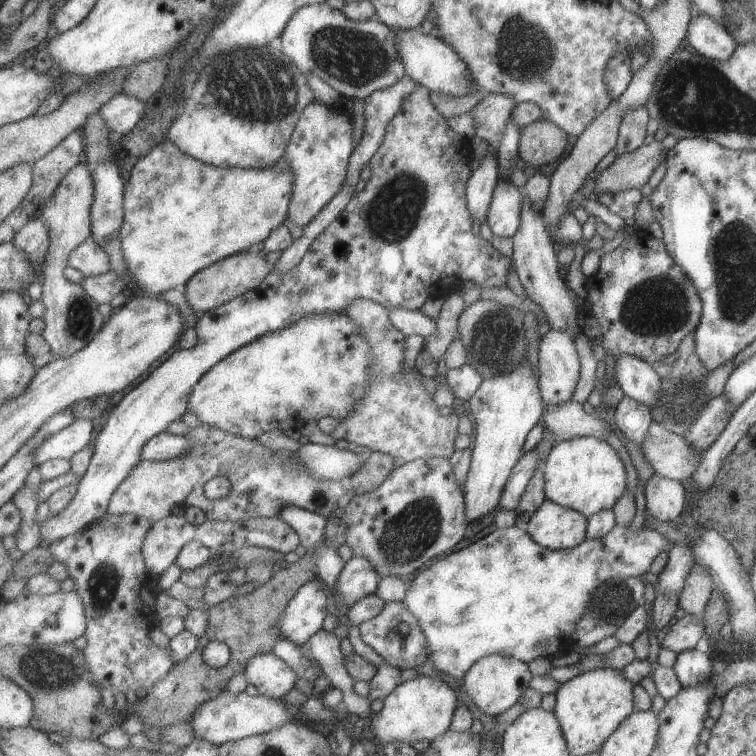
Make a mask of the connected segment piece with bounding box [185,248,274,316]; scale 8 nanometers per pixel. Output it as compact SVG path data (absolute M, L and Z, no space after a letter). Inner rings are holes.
M263 248L259 252L256 250L242 252L199 271L185 286L185 297L195 314L201 316L207 311L213 311L214 308L222 307L234 298L258 288L274 270L274 266L271 266L265 260L266 253Z

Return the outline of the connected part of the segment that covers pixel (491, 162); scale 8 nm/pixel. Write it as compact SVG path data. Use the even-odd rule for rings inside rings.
M491 152L479 160L481 161L481 165L470 176L466 188L467 210L470 213L470 217L477 224L486 222L492 190L500 179L496 164L497 159Z

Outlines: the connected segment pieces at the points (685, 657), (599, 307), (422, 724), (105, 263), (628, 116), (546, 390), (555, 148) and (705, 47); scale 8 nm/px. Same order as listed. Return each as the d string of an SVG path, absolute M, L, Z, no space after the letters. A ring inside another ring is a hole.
M694 648L676 654L672 666L677 680L683 687L688 687L705 680L712 672L713 657Z
M632 229L631 235L614 250L600 255L598 271L586 277L587 294L582 310L599 324L602 348L609 354L608 361L629 353L656 365L667 354L673 354L683 336L693 333L699 324L702 306L693 283L666 252L663 241L652 235L645 237L645 234L646 229Z
M418 675L401 683L384 699L381 712L372 717L370 725L363 725L364 732L369 738L374 737L379 746L393 741L409 744L415 740L432 741L449 730L458 705L455 691L445 682L435 677Z
M95 238L86 240L71 252L69 266L79 270L86 277L99 276L112 270L110 254Z
M643 105L626 110L620 116L618 137L614 146L617 155L631 152L643 145L647 120L648 112Z
M549 328L538 337L535 347L538 350L536 354L536 380L543 403L555 406L571 399L581 361L577 356L572 336L569 333Z
M545 119L534 120L519 133L517 156L525 166L555 162L567 146L567 135L556 124Z
M692 13L684 37L693 50L716 61L727 60L736 47L727 30L707 13Z

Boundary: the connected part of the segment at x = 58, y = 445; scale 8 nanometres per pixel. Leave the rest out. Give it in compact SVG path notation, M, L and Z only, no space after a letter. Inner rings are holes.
M75 419L73 424L48 438L36 452L36 464L39 466L48 460L69 459L82 451L93 438L95 424L91 419Z

